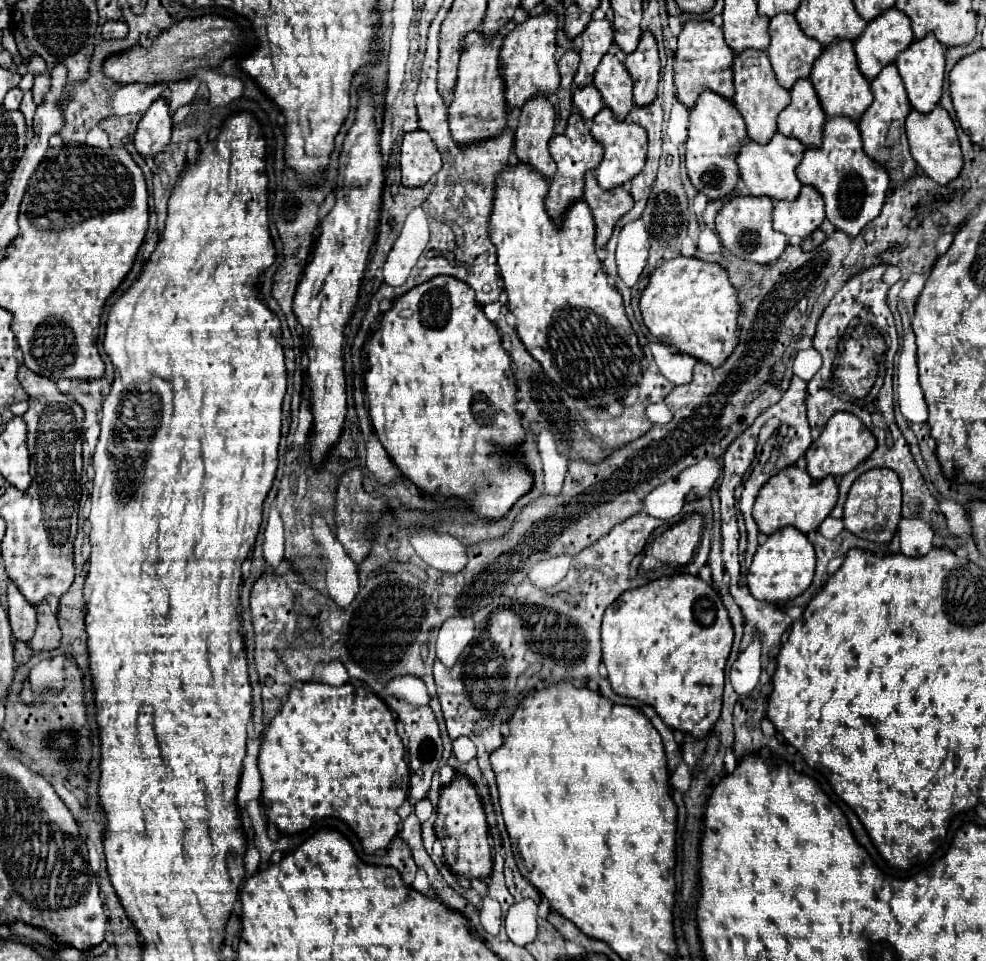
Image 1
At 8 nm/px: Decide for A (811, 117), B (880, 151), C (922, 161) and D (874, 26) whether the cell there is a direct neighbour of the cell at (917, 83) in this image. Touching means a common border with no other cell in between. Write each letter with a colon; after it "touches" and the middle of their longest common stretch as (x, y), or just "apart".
A: apart
B: touches (903, 85)
C: touches (923, 111)
D: touches (902, 50)

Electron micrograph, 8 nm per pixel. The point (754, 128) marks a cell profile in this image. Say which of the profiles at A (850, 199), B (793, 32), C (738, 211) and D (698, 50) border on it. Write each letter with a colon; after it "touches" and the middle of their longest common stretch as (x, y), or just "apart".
A: apart
B: touches (774, 72)
C: apart
D: touches (733, 76)

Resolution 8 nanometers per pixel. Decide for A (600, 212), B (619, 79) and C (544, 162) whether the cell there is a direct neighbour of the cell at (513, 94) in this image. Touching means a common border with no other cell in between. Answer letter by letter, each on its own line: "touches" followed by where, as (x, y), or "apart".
A: apart
B: apart
C: touches (535, 95)

